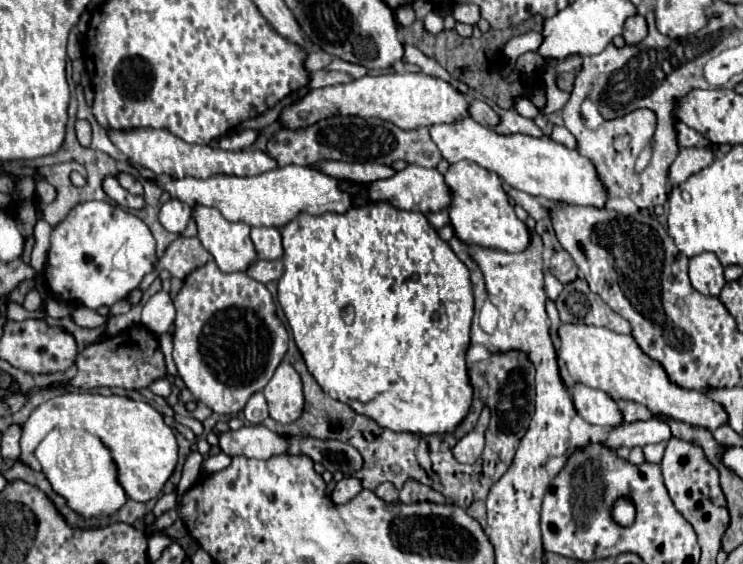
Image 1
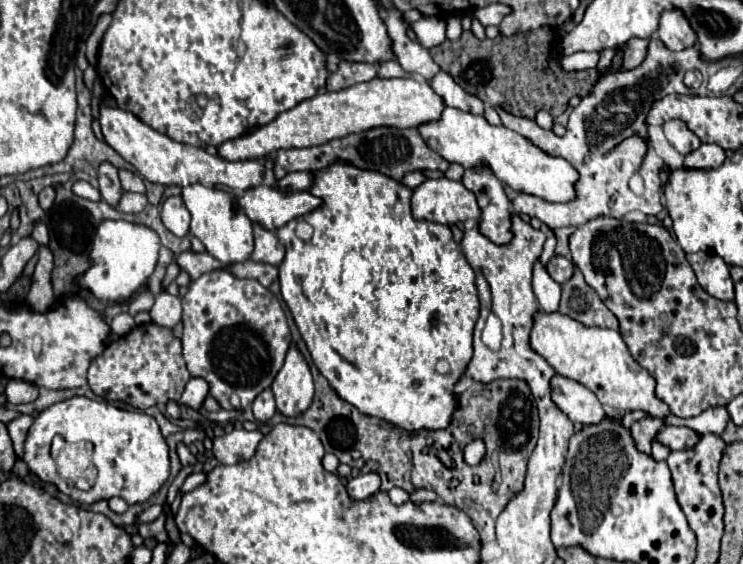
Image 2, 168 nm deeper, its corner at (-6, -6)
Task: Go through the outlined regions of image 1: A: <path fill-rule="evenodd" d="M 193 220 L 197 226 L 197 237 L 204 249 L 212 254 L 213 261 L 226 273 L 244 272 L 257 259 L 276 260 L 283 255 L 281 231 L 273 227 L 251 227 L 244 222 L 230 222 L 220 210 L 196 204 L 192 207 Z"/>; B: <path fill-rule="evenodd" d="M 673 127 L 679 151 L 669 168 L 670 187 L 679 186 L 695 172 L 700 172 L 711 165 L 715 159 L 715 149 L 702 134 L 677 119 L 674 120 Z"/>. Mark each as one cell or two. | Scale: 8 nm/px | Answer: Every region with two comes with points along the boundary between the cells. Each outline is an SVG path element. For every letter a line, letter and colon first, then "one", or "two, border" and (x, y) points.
A: two, border (251, 227), (250, 239), (257, 258)
B: two, border (711, 146), (681, 147), (679, 149)

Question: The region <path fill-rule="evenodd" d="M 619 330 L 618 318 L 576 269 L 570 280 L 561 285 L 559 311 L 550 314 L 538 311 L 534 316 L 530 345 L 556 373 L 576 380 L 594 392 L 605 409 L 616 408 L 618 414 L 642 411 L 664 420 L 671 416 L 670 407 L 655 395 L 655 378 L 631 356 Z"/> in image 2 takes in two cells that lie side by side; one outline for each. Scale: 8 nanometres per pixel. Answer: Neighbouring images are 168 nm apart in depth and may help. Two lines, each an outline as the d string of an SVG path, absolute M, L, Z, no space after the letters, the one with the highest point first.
M579 269L561 285L559 312L584 326L620 330L618 318L602 303L594 288L586 284Z
M538 311L534 316L534 324L530 334L530 345L538 355L542 356L556 373L576 380L580 384L586 386L600 400L605 409L612 411L616 408L617 413L621 414L625 411L642 411L648 416L665 419L671 416L670 407L667 407L663 400L655 395L655 378L642 368L638 361L631 356L630 350L627 348L626 342L622 339L619 331L609 328L597 328L584 326L581 322L569 318L560 312L546 313Z

